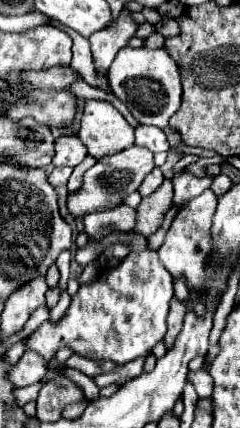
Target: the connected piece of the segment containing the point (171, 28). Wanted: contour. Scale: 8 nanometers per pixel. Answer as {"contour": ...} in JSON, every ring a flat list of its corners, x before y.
{"contour":[[162,18,162,22,156,24,156,30,162,36,174,36,174,34,178,34,178,22,174,22,172,18]]}

